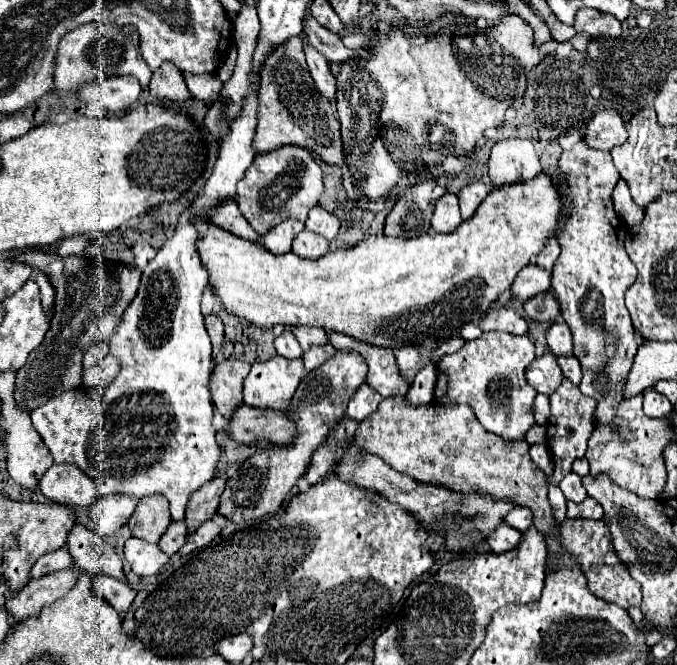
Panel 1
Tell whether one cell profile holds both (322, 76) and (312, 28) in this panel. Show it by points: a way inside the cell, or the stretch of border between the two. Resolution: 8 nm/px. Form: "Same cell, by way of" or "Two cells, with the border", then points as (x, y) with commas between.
Two cells, with the border (306, 42), (310, 43), (314, 48), (316, 48), (316, 50), (319, 51), (320, 54), (323, 54), (324, 58), (327, 58), (328, 62), (331, 63)

